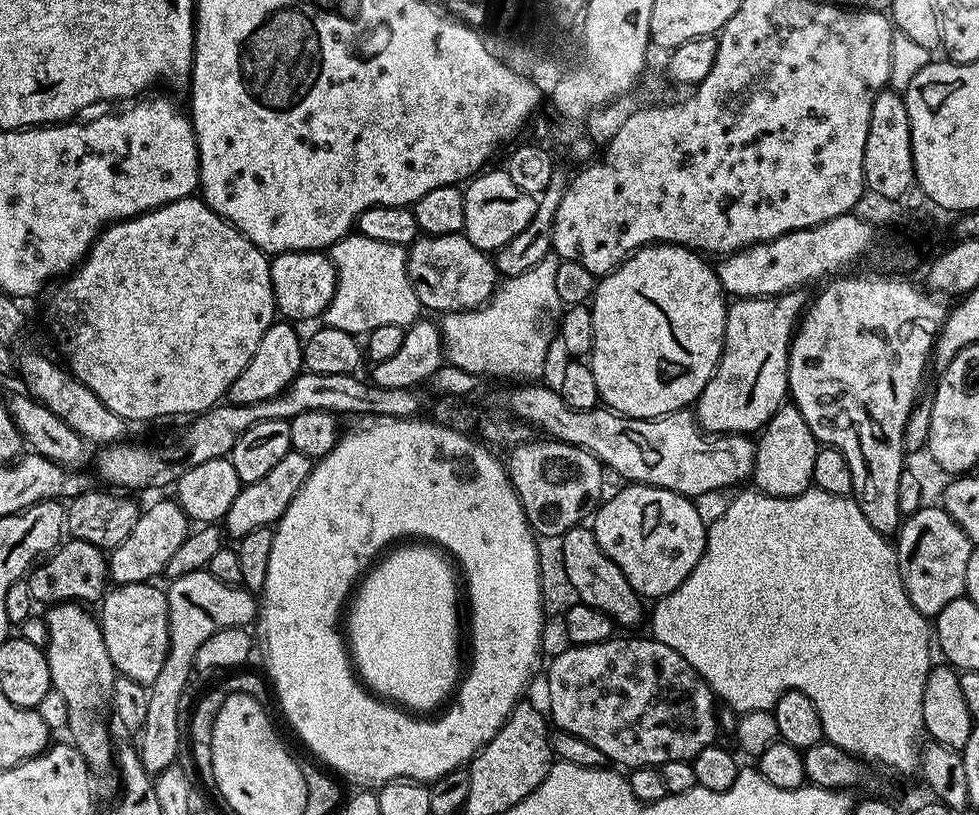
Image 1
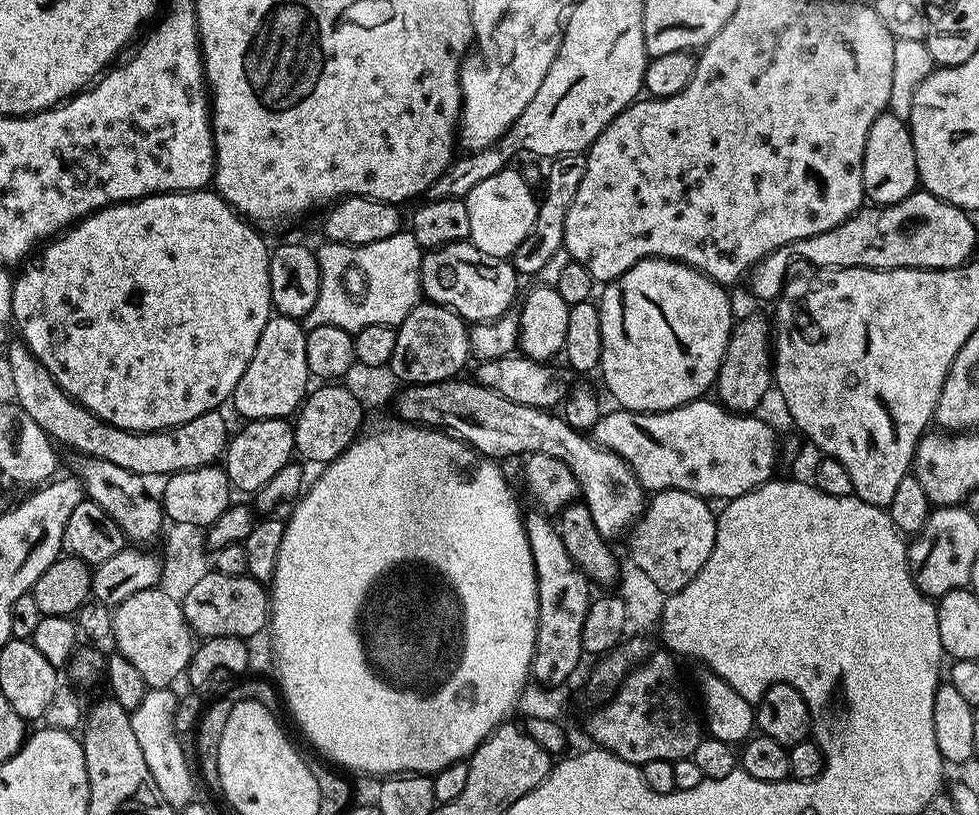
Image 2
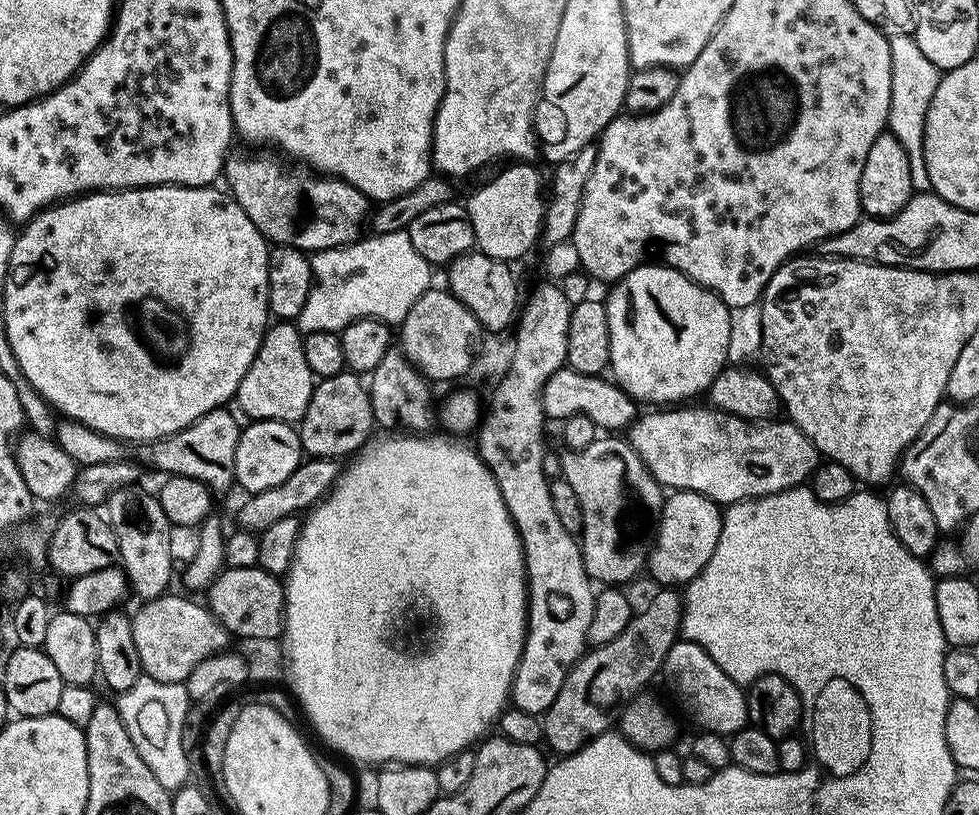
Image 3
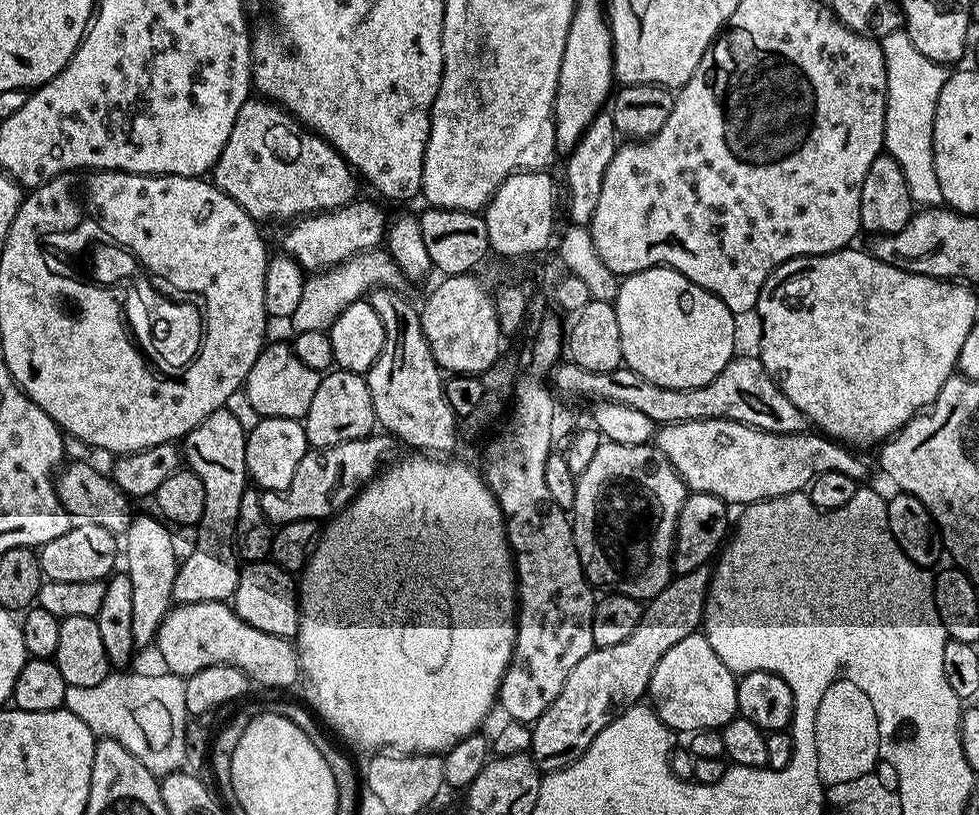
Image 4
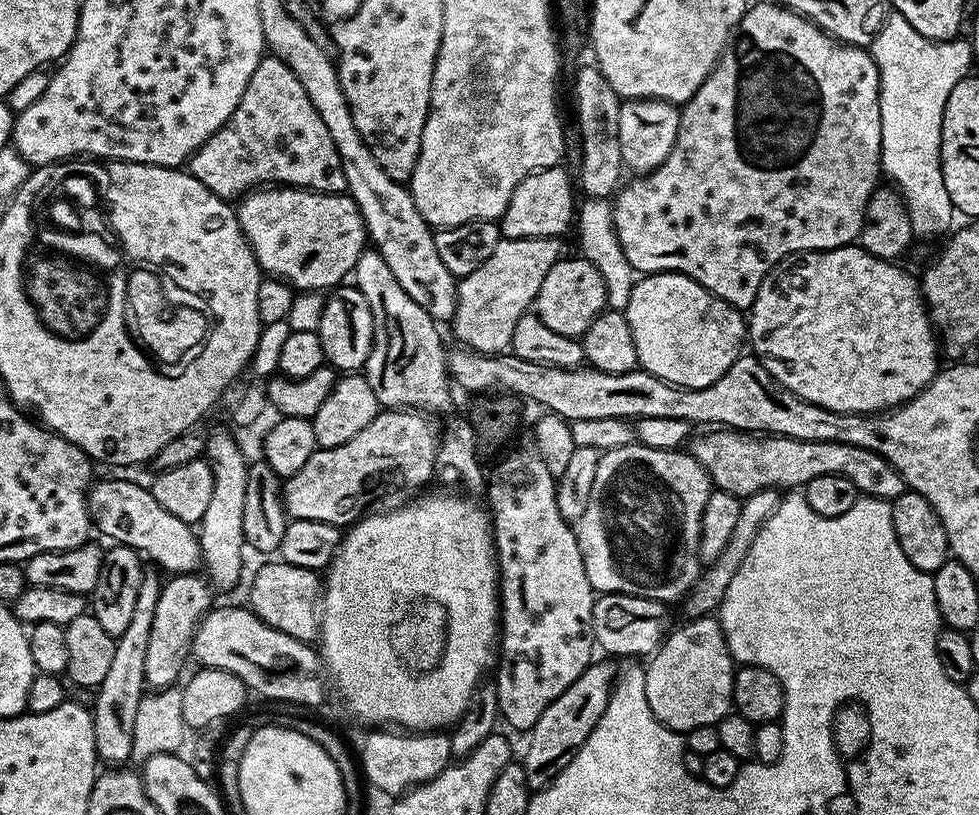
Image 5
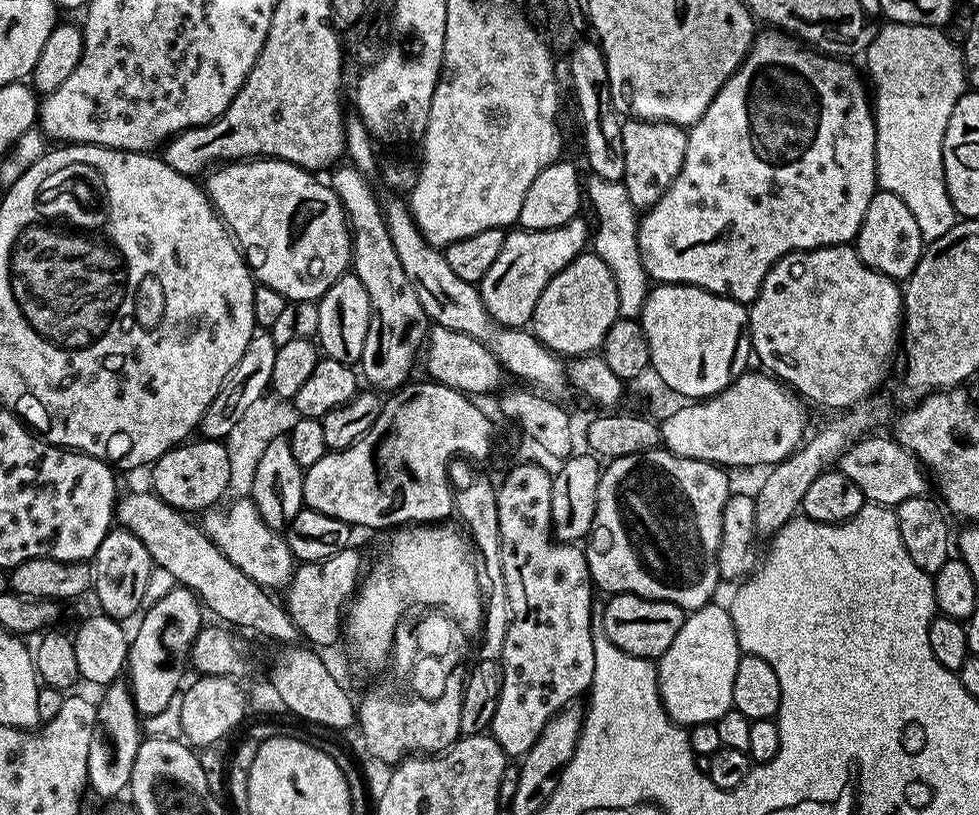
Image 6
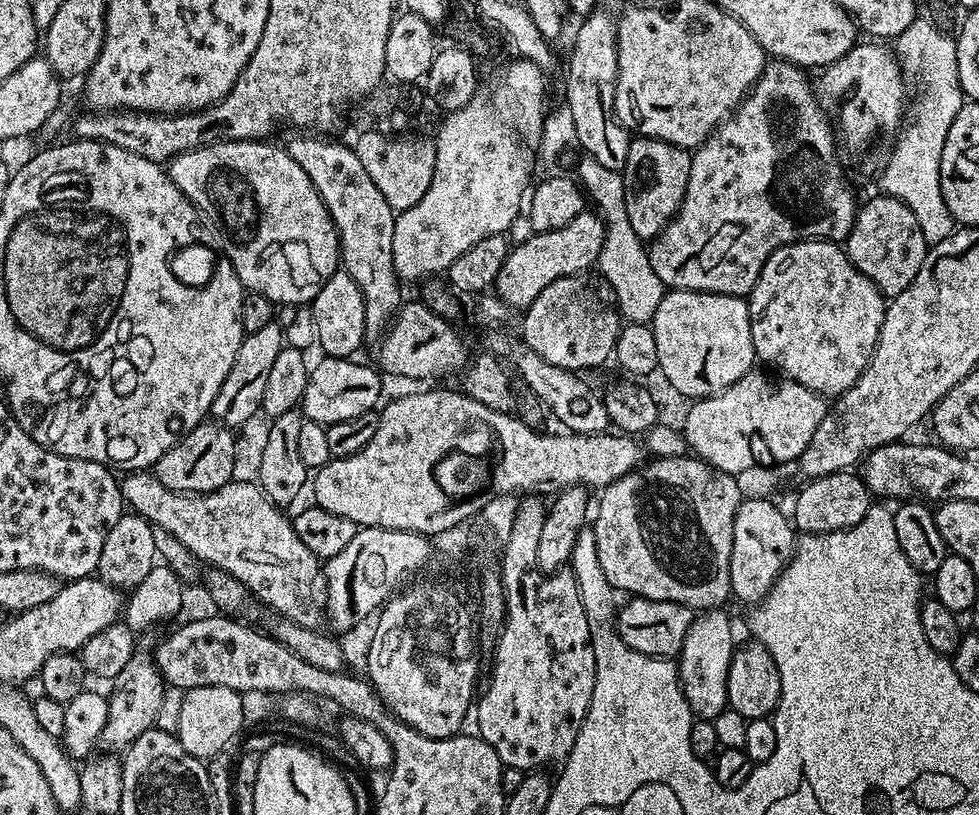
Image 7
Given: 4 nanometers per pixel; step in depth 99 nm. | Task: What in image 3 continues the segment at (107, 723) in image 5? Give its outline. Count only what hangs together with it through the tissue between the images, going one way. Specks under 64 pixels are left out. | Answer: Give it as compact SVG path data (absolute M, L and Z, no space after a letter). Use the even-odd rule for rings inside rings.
M141 486L131 488L119 488L110 494L106 501L107 519L112 525L114 534L118 538L118 550L120 551L119 563L128 575L128 581L133 593L141 597L141 601L157 600L159 596L169 591L168 583L172 580L172 532L174 526L166 518L166 510L162 510L162 502L155 491L147 492Z

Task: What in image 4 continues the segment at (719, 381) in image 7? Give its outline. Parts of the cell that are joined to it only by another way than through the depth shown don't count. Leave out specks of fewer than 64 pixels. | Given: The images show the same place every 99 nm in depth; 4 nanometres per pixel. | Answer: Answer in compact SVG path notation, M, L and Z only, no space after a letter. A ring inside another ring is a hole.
M647 268L623 277L614 303L618 327L622 330L623 367L634 370L634 374L642 374L642 378L654 382L654 386L674 390L706 386L714 382L714 378L718 378L721 370L737 355L737 317L717 296L690 282L690 278L673 268Z

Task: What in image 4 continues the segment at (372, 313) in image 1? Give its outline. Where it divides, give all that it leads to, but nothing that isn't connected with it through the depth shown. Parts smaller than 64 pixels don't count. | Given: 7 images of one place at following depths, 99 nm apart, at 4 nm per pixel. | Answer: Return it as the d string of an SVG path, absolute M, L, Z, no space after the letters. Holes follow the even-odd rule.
M386 250L359 252L334 268L325 268L309 275L302 286L302 298L298 301L298 310L290 318L293 333L306 330L327 332L332 323L354 302L365 299L378 288L399 289L402 284L400 268L392 261L392 255Z

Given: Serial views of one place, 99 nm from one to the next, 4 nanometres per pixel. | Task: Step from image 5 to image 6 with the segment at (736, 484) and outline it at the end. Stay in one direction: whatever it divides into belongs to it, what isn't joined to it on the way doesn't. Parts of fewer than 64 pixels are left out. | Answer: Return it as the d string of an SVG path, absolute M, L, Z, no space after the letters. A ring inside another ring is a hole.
M869 434L857 444L851 444L838 461L838 471L846 474L858 490L862 490L865 501L873 504L895 506L906 502L911 496L922 496L929 491L930 476L909 448L904 448L891 435Z

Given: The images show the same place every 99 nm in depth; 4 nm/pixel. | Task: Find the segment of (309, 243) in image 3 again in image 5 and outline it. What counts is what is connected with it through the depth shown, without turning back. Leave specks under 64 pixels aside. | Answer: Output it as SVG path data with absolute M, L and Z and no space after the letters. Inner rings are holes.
M273 54L265 55L260 61L234 114L230 114L228 121L213 136L202 142L186 168L194 178L198 178L198 182L202 182L202 186L229 202L261 186L309 188L311 192L333 194L343 193L346 189L346 174L342 174L342 162L338 158L338 150L334 150L330 130L326 130L314 102L310 102L310 94L306 94L294 70L290 70L286 61Z

